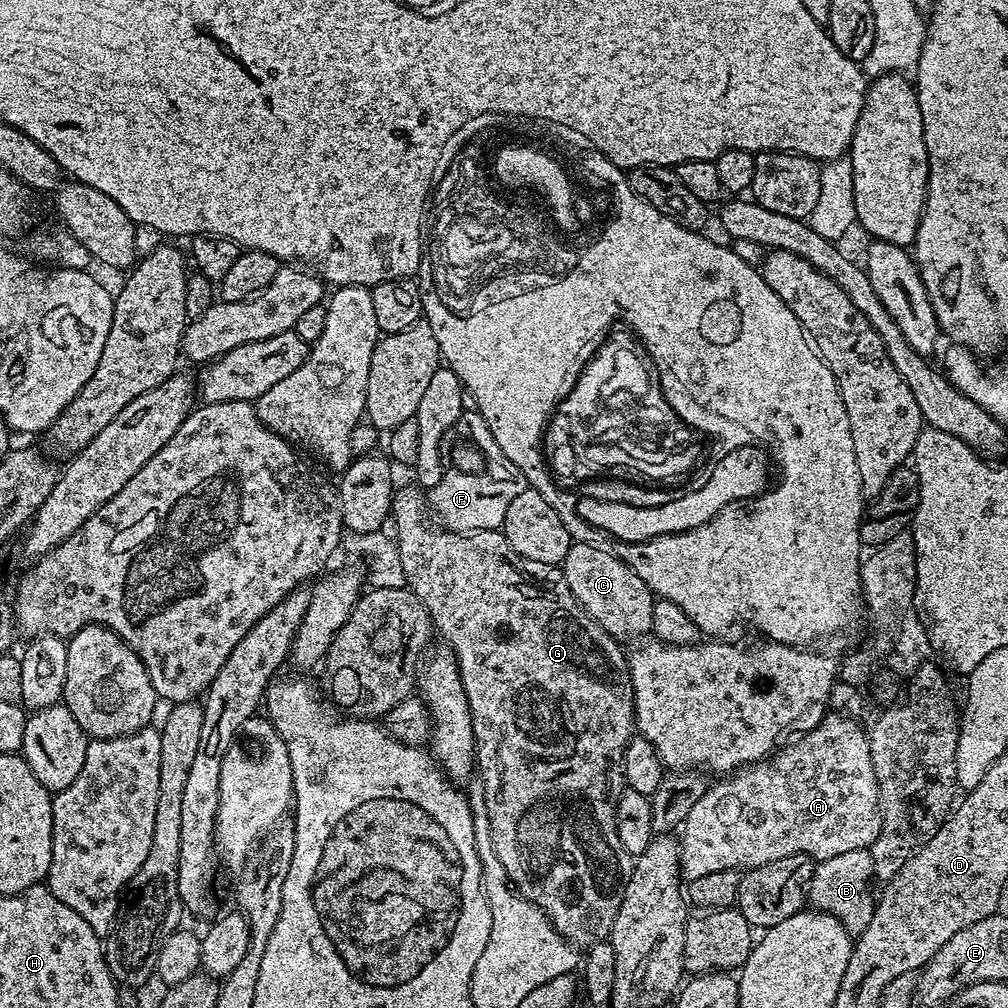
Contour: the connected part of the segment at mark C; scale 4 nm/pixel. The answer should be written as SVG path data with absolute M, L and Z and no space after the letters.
M574 542L562 567L574 598L584 607L586 614L590 614L592 621L606 630L606 634L610 634L618 642L636 642L651 633L654 597L646 582L642 582L642 578L638 578L638 574L634 574L634 570L626 566L626 562L606 550Z

